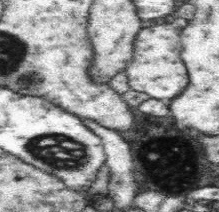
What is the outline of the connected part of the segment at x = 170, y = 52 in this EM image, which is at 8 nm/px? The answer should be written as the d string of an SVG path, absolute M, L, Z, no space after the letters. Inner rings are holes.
M177 17L173 24L147 25L139 31L135 40L133 60L125 68L131 89L145 92L150 98L160 101L165 98L171 100L185 92L185 88L189 86L189 74L179 56L179 38L181 38L181 28L185 26L187 20Z

